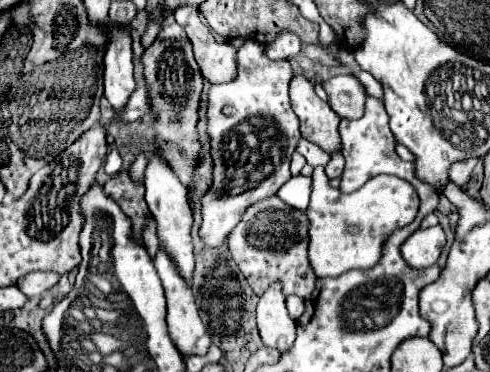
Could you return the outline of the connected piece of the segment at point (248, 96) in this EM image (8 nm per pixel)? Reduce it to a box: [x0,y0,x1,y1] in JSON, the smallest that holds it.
[201,40,301,248]

